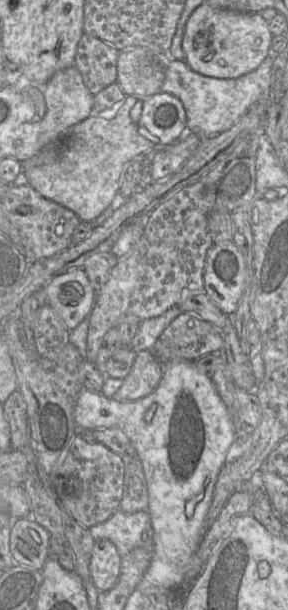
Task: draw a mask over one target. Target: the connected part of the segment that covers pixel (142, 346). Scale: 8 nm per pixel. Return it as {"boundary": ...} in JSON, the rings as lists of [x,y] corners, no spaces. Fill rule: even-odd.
{"boundary":[[[173,306],[158,317],[143,320],[129,347],[136,353],[151,350],[165,328],[181,313],[178,306]]]}

